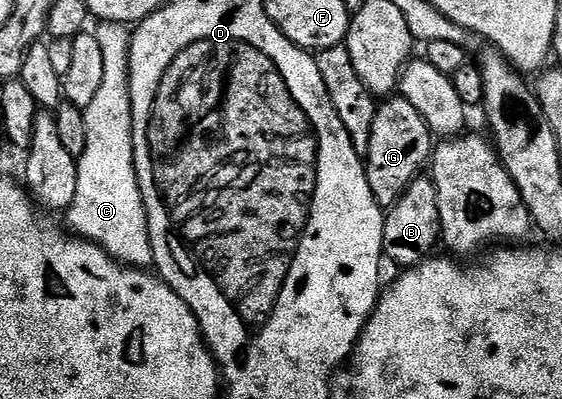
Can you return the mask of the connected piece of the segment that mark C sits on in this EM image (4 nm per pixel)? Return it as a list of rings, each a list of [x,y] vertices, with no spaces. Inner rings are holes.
[[[97,22],[94,27],[94,34],[98,37],[98,45],[102,49],[103,76],[102,85],[98,88],[98,93],[94,96],[94,101],[90,101],[90,105],[83,108],[84,120],[86,121],[86,149],[78,156],[76,168],[78,169],[78,193],[74,193],[74,201],[68,206],[66,212],[66,227],[71,234],[85,239],[91,239],[93,243],[103,247],[107,251],[109,257],[123,263],[125,267],[138,267],[148,269],[153,266],[152,262],[152,242],[150,241],[150,233],[148,232],[148,214],[146,213],[146,205],[142,201],[142,193],[138,185],[138,177],[136,176],[136,166],[134,165],[134,141],[132,140],[132,106],[130,105],[130,45],[132,44],[132,31],[122,23],[106,23]]]

